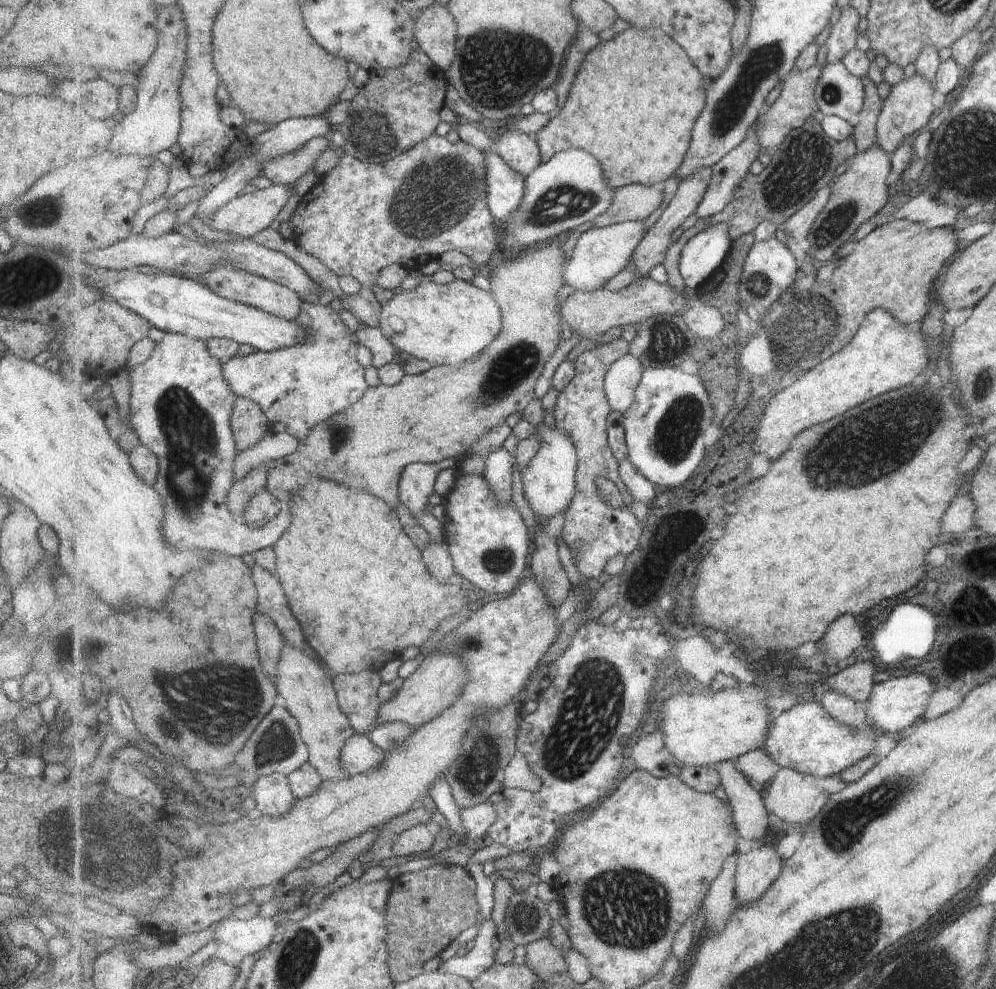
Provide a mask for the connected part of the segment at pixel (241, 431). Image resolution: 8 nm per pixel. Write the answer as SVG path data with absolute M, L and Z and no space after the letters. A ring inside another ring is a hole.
M238 397L231 424L239 452L253 448L271 431L263 409L254 400L245 397Z

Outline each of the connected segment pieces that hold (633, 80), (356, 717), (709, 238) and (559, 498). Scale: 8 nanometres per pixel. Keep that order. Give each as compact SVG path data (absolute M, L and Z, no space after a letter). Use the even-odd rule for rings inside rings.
M631 26L596 46L587 53L561 114L549 120L534 135L542 162L546 163L556 154L572 148L583 149L599 160L605 170L606 180L615 189L633 183L660 186L676 174L690 150L694 126L706 107L703 86L708 78L699 70L689 53L661 29Z
M379 670L334 676L338 703L359 735L368 736L368 732L378 724L383 703L378 690L383 683Z
M729 222L721 223L705 230L705 232L695 235L685 245L679 259L679 270L685 284L693 291L709 286L709 278L713 277L723 262L725 262L733 243L730 239L729 231Z
M541 422L536 429L542 438L541 448L528 467L523 467L520 473L523 496L535 514L539 527L555 514L565 513L575 498L578 452L571 437L557 426L551 427Z

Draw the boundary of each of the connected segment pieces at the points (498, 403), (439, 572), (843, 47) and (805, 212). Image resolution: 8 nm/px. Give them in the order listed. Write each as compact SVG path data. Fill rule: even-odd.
M542 245L527 250L491 272L489 280L492 290L489 292L502 310L502 331L481 355L453 367L434 366L420 375L406 374L402 382L393 387L383 384L369 387L359 402L318 424L313 432L299 443L298 449L292 455L272 461L268 466L268 483L265 489L287 504L291 502L291 497L297 494L297 490L306 487L313 478L327 478L365 492L369 492L371 486L371 492L396 512L401 503L399 484L402 472L410 464L461 460L471 453L471 448L486 433L505 424L511 415L521 416L521 412L535 398L535 386L545 370L545 364L563 341L561 322L565 319L560 305L565 295L562 286L566 284L564 272L567 261L563 261L559 249L557 246Z
M432 541L429 548L423 552L427 568L439 584L451 585L456 583L457 572L447 544L438 545Z
M851 4L844 11L841 11L826 43L828 63L842 62L845 56L855 49L857 38L859 38L860 16L861 14Z
M831 185L821 188L817 196L806 204L799 212L796 212L781 227L787 237L793 237L797 242L808 238L813 223L817 220L821 211L827 206L832 195Z

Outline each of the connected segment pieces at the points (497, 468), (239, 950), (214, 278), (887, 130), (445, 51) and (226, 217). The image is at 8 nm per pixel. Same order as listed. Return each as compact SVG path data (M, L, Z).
M504 448L491 451L485 461L483 475L490 482L490 487L502 503L511 502L513 494L513 456Z
M255 915L252 919L237 920L224 919L214 929L214 936L211 939L217 939L221 948L215 954L214 958L227 962L229 966L237 967L243 957L248 955L259 956L273 946L275 938L275 927L277 923L272 917Z
M226 261L216 265L215 269L212 269L210 273L199 280L223 298L263 309L265 312L288 321L298 321L300 318L303 300L298 293L282 284L269 280L267 277L250 273L245 269L235 268L234 265L227 265Z
M915 74L911 78L907 80L903 78L893 85L882 102L876 118L876 146L885 154L891 154L903 140L913 138L917 134L917 130L921 130L927 124L929 116L934 111L931 105L934 91L933 84L928 83L923 76Z
M433 3L416 14L414 39L419 50L444 71L449 70L456 57L458 24L448 7Z
M275 183L266 189L257 189L252 193L236 196L216 212L210 226L215 230L225 230L225 232L233 236L238 235L239 237L253 239L255 235L273 224L273 220L279 216L292 192L293 188L290 186Z

